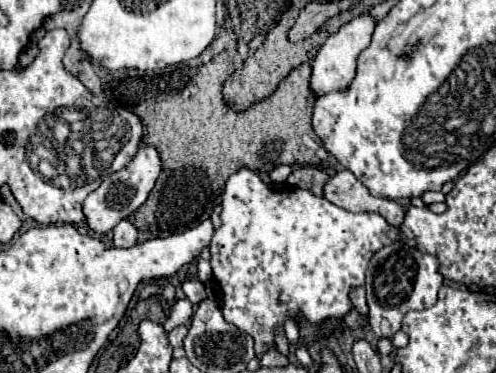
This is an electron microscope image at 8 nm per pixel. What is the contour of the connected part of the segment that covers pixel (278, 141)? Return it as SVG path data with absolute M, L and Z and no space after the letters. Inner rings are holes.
M223 51L210 63L200 67L176 67L170 73L162 73L156 77L126 77L118 81L104 83L104 93L110 95L118 105L132 109L142 125L144 125L144 143L158 149L162 159L162 175L150 199L128 217L128 221L142 233L150 233L152 237L170 237L172 233L182 233L192 223L200 223L210 217L214 199L222 195L226 179L242 167L252 171L270 173L276 165L314 165L328 169L330 153L324 149L320 137L312 129L312 109L314 95L310 91L310 65L302 63L292 71L278 89L260 103L254 103L250 109L236 113L222 101L222 85L230 74L230 60L233 53Z

